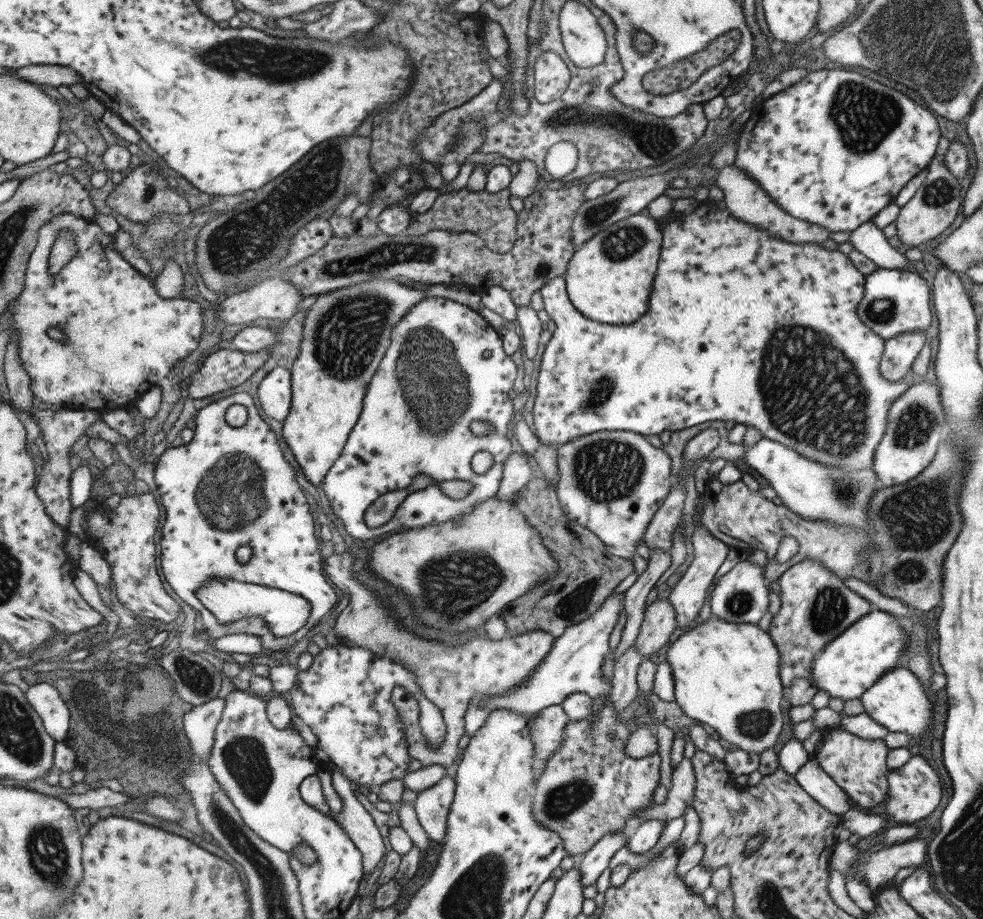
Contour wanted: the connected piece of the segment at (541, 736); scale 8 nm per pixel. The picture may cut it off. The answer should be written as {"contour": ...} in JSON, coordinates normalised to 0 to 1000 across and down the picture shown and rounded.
{"contour":[[[570,767],[558,768],[542,782],[540,805],[544,810],[544,838],[550,840],[555,836],[558,824],[565,815],[571,814],[574,806],[574,792],[579,782]]]}

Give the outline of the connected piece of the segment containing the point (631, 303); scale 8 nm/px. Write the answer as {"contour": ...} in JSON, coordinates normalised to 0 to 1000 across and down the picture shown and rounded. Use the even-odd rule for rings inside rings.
{"contour":[[[643,233],[619,245],[579,282],[573,298],[579,328],[595,346],[611,353],[646,350],[658,337],[672,263],[672,245],[660,235]],[[646,283],[652,283],[652,292],[642,292],[640,300],[640,287],[646,287]]]}

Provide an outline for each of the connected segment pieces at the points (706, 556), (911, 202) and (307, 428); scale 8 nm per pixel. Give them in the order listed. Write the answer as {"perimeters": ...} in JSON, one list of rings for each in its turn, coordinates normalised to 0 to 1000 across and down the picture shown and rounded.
{"perimeters":[[[[714,572],[705,577],[701,590],[703,590],[703,598],[705,598],[705,608],[701,612],[697,622],[693,624],[692,629],[683,634],[682,644],[679,647],[679,653],[687,667],[689,683],[699,683],[699,681],[706,679],[709,667],[715,662],[719,639],[722,637],[727,621],[740,605],[741,600],[740,593],[736,589],[729,588]]],[[[956,148],[953,159],[952,169],[941,183],[943,189],[937,198],[936,203],[931,211],[915,225],[913,238],[909,240],[913,259],[917,264],[933,269],[935,266],[948,261],[955,257],[962,248],[965,247],[969,238],[974,235],[976,222],[978,222],[978,202],[974,195],[960,182],[958,172],[964,160],[964,153],[961,148]]],[[[381,303],[379,306],[374,306],[367,308],[365,310],[359,310],[351,314],[345,314],[343,317],[338,317],[331,319],[325,324],[322,324],[320,331],[315,334],[312,339],[311,346],[308,350],[308,367],[306,370],[306,380],[302,392],[300,392],[297,397],[297,443],[294,453],[287,459],[287,474],[289,480],[294,485],[299,498],[303,502],[306,507],[309,518],[319,528],[325,529],[327,524],[329,526],[336,511],[338,511],[339,506],[346,501],[346,496],[350,493],[352,489],[352,483],[354,483],[355,476],[358,474],[358,470],[362,466],[361,461],[365,458],[365,453],[369,449],[369,433],[373,429],[373,422],[375,422],[375,416],[379,411],[379,407],[384,405],[390,387],[394,384],[396,374],[399,370],[399,359],[401,355],[426,329],[434,326],[436,321],[434,321],[434,316],[422,316],[422,313],[414,313],[414,311],[408,311],[404,309],[402,305],[399,304],[386,304]]]]}

